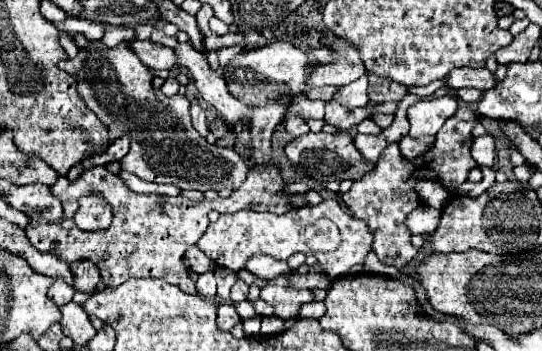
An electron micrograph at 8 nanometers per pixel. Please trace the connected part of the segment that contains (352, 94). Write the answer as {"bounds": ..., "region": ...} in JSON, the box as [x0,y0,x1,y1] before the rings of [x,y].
{"bounds":[334,75,368,109],"region":[[[362,75],[360,79],[340,87],[336,93],[334,93],[334,101],[342,107],[348,107],[348,109],[354,109],[354,107],[366,107],[368,105],[368,93],[366,93],[366,87],[368,87],[368,77]]]}

